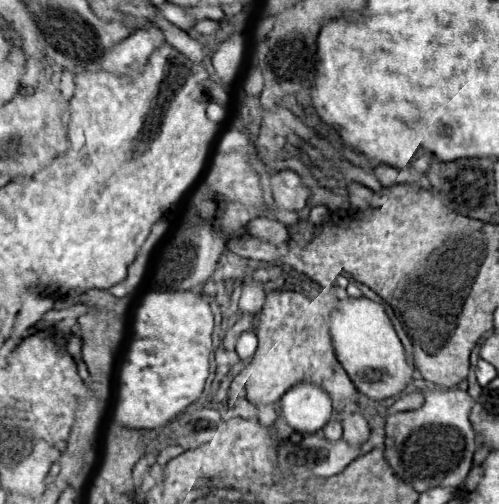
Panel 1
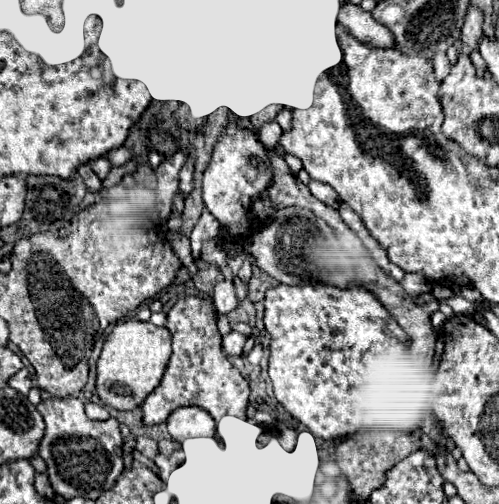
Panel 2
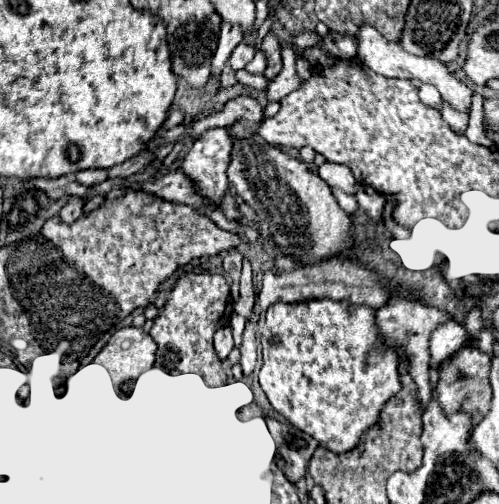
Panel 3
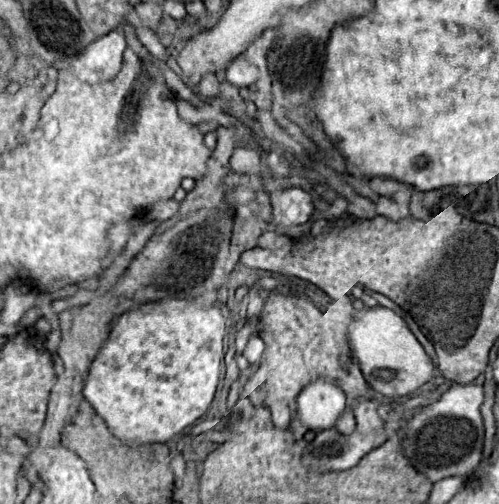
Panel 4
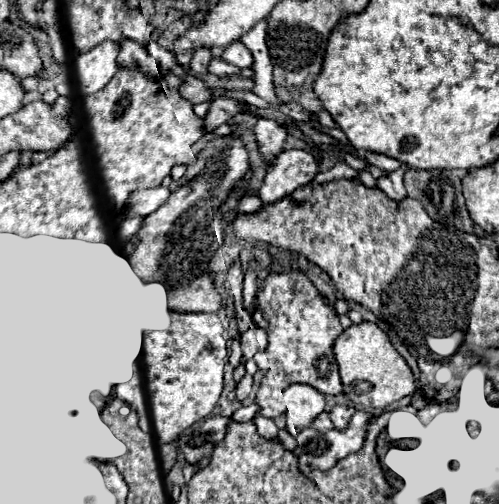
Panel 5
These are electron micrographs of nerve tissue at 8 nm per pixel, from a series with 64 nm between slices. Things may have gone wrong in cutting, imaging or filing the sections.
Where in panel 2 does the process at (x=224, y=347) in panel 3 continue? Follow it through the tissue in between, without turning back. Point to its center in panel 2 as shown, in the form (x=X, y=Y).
(x=233, y=343)

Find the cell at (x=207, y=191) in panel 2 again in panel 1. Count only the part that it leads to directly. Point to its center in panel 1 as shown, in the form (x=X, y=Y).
(x=228, y=173)

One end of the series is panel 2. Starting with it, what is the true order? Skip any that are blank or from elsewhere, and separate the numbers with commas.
2, 1, 4, 5, 3

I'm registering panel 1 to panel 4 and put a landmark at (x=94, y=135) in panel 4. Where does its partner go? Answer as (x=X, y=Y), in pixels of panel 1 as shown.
(x=119, y=140)

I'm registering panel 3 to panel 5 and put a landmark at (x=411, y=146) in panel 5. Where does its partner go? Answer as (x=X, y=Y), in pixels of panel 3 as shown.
(x=64, y=155)

